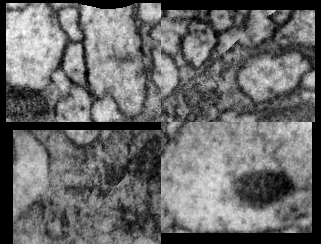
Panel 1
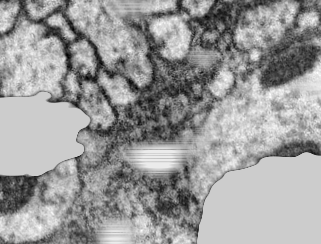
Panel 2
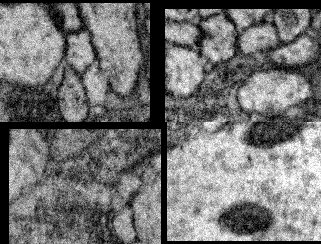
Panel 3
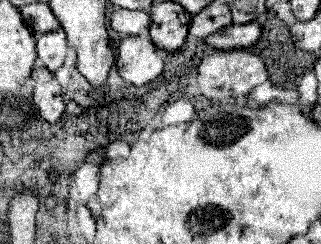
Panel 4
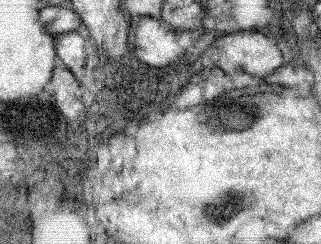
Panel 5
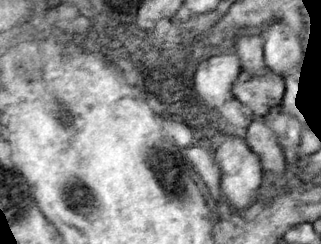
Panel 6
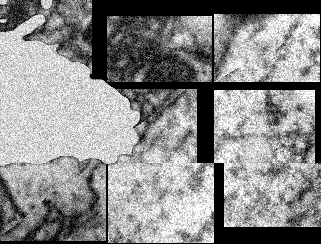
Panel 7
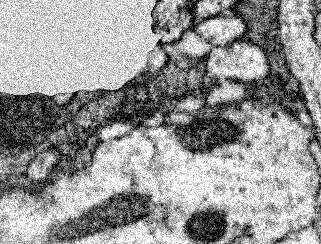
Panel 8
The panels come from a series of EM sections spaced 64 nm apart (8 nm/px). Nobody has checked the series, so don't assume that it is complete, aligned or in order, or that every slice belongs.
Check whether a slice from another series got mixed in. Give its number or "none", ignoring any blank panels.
7

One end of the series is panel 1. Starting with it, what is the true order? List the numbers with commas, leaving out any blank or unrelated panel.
1, 2, 3, 4, 5, 6, 8

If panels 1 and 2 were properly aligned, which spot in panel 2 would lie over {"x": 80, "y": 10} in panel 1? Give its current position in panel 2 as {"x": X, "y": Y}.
{"x": 71, "y": 8}

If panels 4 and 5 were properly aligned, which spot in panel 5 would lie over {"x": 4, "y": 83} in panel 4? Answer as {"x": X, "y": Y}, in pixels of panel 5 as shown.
{"x": 27, "y": 85}

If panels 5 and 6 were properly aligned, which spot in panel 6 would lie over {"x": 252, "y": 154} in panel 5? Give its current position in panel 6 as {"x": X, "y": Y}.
{"x": 144, "y": 214}

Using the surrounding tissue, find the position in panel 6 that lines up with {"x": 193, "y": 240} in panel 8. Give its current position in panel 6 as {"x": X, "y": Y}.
{"x": 56, "y": 183}

